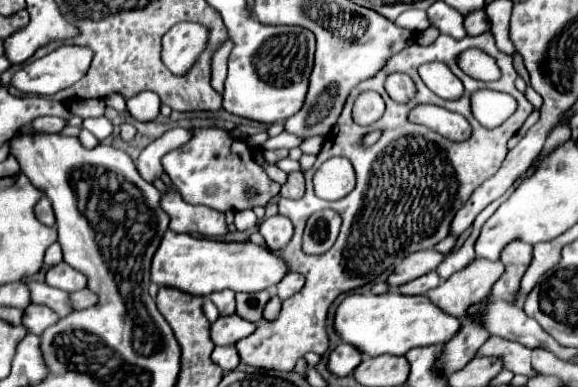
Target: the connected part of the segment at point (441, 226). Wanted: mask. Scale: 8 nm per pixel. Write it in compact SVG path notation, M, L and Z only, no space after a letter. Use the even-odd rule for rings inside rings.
M485 31L475 37L465 37L461 41L457 41L449 35L441 35L435 43L431 43L427 47L417 45L417 43L409 45L405 51L393 55L389 59L389 63L375 77L359 83L359 87L353 89L351 95L347 97L347 103L345 103L337 123L333 125L329 139L325 139L323 149L315 161L315 165L321 165L323 161L327 161L333 155L347 155L347 159L353 163L355 173L357 173L357 187L349 195L327 203L325 199L319 199L313 193L313 175L315 175L315 165L313 165L305 173L305 181L307 181L305 197L301 197L299 201L291 201L285 197L279 199L279 213L289 217L291 223L295 225L293 239L281 251L281 255L289 261L291 271L299 271L301 275L305 275L307 281L297 295L283 301L281 313L275 321L261 321L259 327L255 329L255 333L251 333L249 337L235 343L241 361L247 365L253 365L253 367L261 367L261 369L293 371L297 359L301 359L305 353L327 351L329 337L327 337L325 321L327 321L327 309L331 307L331 303L341 293L347 293L347 291L353 291L353 289L359 289L359 287L371 283L375 277L385 273L387 267L395 267L401 259L405 259L405 255L421 251L421 249L433 249L439 241L443 241L449 235L455 213L467 203L471 193L483 181L487 181L489 177L493 177L499 171L499 167L507 155L507 141L515 135L515 131L519 131L519 127L525 123L525 119L529 117L531 111L533 111L533 105L515 87L513 59L497 49L491 31ZM469 47L477 47L477 49L483 49L489 55L493 55L497 59L497 65L503 71L503 77L493 83L483 83L483 81L475 81L469 75L465 75L457 67L457 55ZM429 61L447 63L451 67L451 71L463 81L465 93L461 99L469 99L471 93L475 93L477 89L497 89L497 91L513 95L517 99L515 115L511 115L501 127L485 129L477 119L473 119L469 101L441 99L441 97L433 95L433 91L427 89L427 85L423 81L419 81L417 67L423 63L429 63ZM389 73L411 75L417 83L417 97L405 105L397 105L383 87L385 77ZM363 91L377 91L387 105L385 115L379 121L365 125L365 127L357 125L351 117L353 101ZM421 103L445 105L445 109L461 113L473 125L473 135L463 143L447 141L441 135L425 135L421 125L407 123L409 111ZM375 129L383 129L381 139L371 147L361 147L363 135L367 135L369 131L375 131ZM325 207L331 207L333 211L337 211L343 217L339 239L323 255L313 255L313 257L305 255L301 247L307 219L311 213L325 209Z

